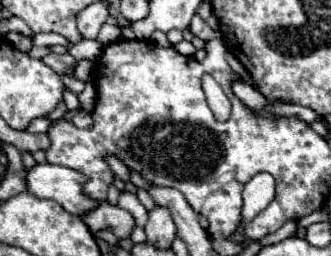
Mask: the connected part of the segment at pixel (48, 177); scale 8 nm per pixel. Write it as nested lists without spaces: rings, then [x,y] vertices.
[[[34,165],[26,171],[26,191],[38,199],[52,199],[62,209],[74,215],[82,215],[98,205],[98,201],[82,195],[86,177],[74,169],[60,165]]]

